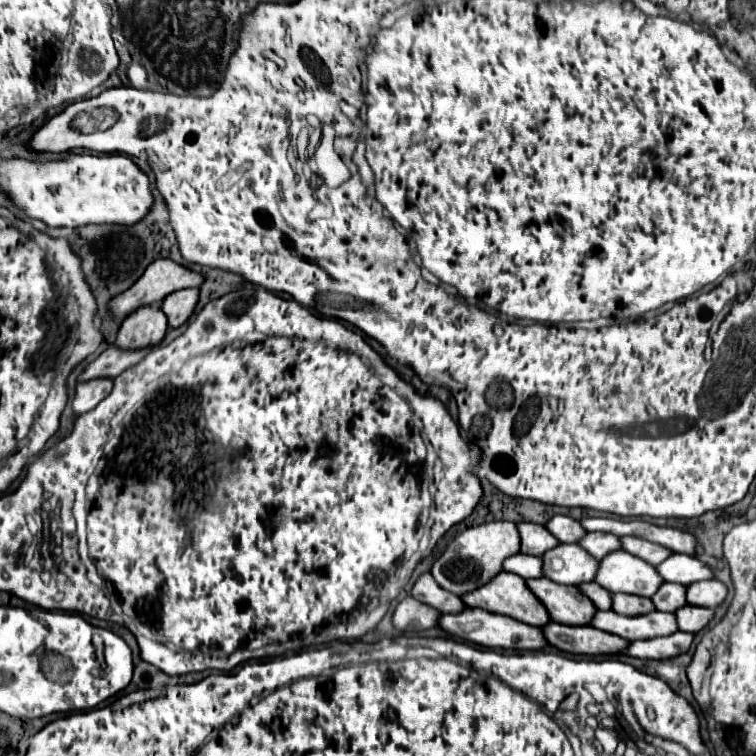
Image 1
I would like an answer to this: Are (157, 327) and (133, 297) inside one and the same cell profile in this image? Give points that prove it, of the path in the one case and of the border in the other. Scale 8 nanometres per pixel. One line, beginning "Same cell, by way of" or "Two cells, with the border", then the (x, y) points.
Two cells, with the border (121, 321), (125, 317), (127, 317), (127, 315), (130, 315), (133, 311), (138, 310), (139, 307), (154, 306), (154, 304), (160, 304)

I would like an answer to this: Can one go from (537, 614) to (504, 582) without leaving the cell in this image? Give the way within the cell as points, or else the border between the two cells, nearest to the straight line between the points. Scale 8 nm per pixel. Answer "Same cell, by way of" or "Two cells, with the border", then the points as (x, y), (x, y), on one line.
Same cell, by way of (520, 598)

